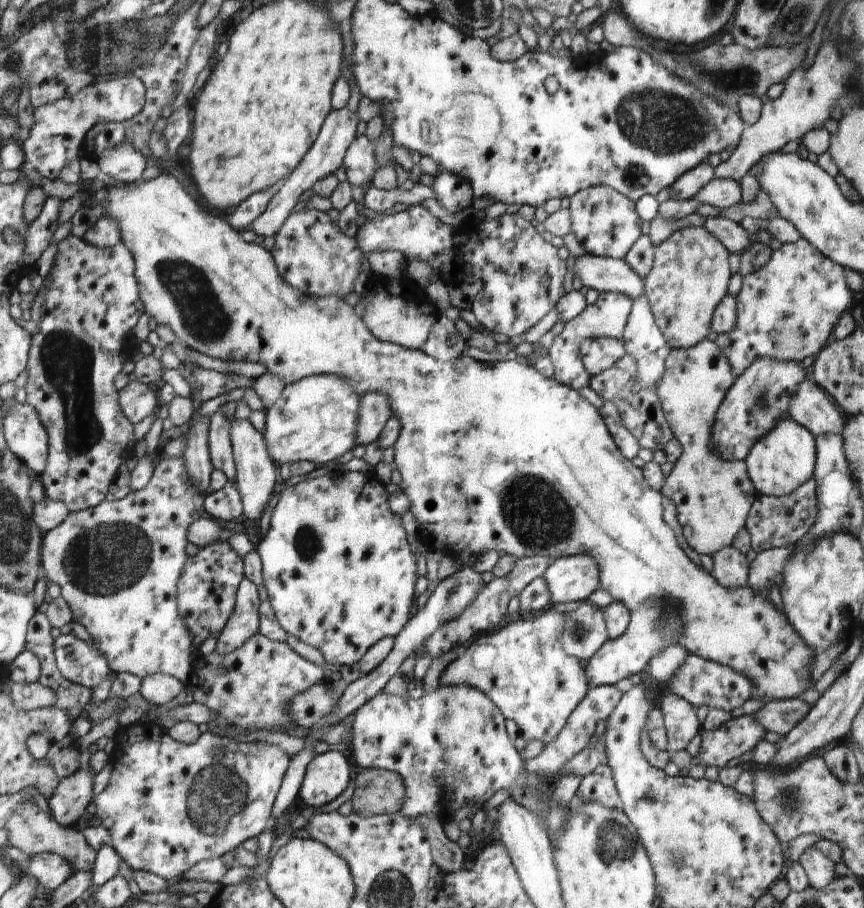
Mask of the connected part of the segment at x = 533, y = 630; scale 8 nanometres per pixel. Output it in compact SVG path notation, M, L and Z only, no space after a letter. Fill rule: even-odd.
M549 607L530 616L518 613L512 619L498 632L478 636L468 646L464 656L457 658L442 672L439 685L464 684L482 691L503 712L504 719L516 722L526 741L538 740L546 745L559 737L571 715L583 702L588 693L588 678L584 676L584 670L576 656L568 655L562 646L562 633L566 626L564 612L559 613Z

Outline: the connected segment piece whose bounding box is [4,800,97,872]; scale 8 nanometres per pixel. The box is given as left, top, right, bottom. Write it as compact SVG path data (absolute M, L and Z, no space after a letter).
M30 800L22 806L18 806L12 812L12 818L6 821L4 826L8 830L7 845L16 847L26 854L53 853L66 858L72 864L74 872L91 872L94 867L97 851L88 845L82 832L74 827L60 826L56 820L48 816Z

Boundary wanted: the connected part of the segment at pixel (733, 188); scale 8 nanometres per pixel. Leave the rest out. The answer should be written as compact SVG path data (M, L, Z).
M713 178L692 200L718 209L732 208L742 202L741 187L738 181L730 178Z

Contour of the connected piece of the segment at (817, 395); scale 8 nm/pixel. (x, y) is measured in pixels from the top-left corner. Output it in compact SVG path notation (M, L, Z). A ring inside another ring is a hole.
M804 380L788 408L788 417L804 426L814 437L842 434L846 416L817 383Z

